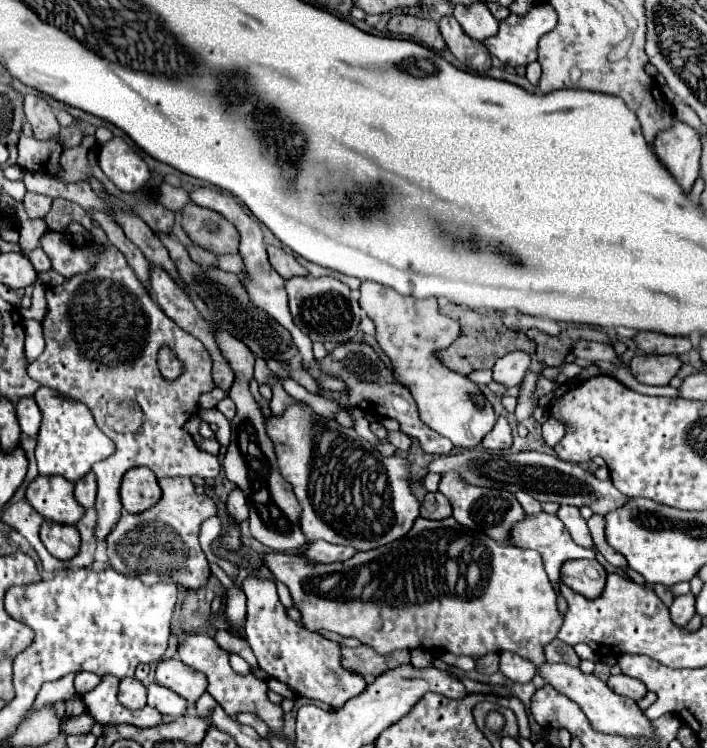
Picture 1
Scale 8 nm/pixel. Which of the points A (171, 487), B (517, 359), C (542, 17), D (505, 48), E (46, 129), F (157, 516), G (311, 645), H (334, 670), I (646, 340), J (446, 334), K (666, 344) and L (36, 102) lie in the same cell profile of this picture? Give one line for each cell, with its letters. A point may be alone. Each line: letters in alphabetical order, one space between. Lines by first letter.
A F
B
C D
E L
G H
I K
J

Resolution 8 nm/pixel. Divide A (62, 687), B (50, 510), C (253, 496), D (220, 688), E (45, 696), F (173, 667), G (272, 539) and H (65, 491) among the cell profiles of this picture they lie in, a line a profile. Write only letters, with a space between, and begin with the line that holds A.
A E
B H
C G
D
F

